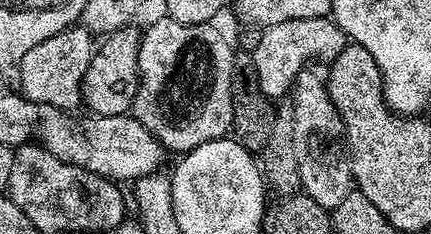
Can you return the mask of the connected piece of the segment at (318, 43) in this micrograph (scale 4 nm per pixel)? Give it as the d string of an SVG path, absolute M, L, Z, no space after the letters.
M329 17L290 19L289 22L275 23L263 29L258 43L251 51L260 92L269 98L287 95L303 68L321 58L328 62L334 60L347 43L345 33Z

